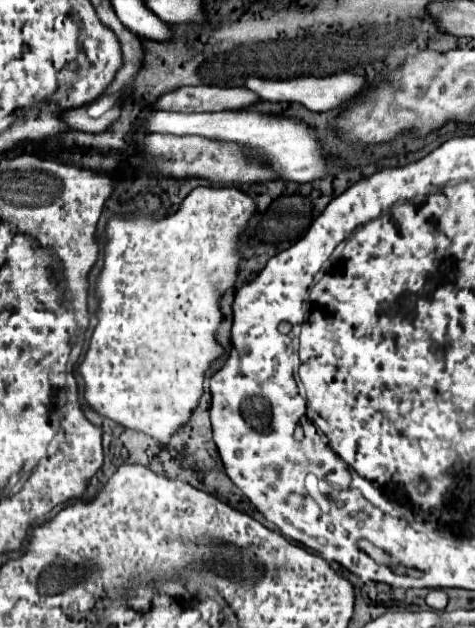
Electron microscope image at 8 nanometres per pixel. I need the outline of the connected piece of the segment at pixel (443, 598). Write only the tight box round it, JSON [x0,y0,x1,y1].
[425,589,447,609]

